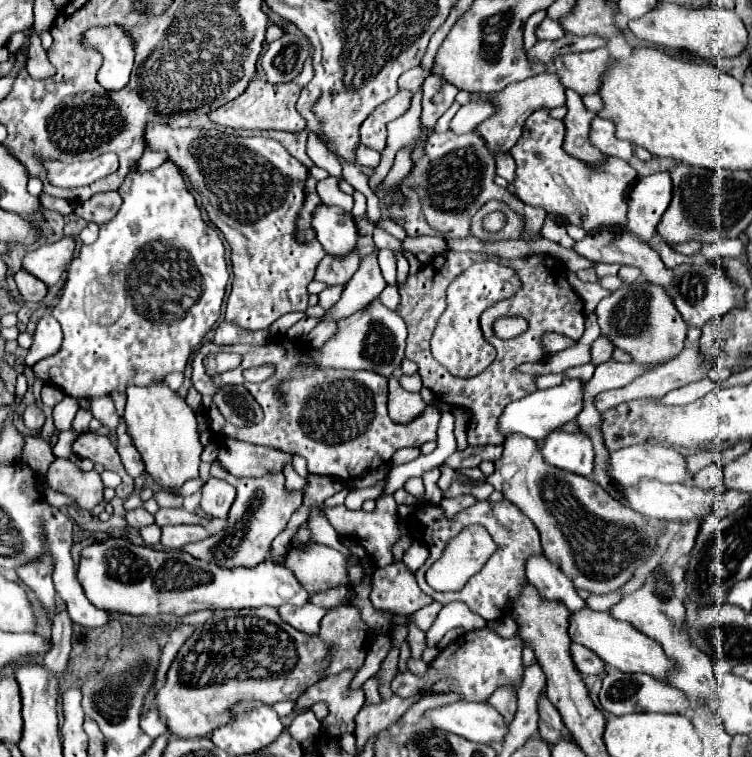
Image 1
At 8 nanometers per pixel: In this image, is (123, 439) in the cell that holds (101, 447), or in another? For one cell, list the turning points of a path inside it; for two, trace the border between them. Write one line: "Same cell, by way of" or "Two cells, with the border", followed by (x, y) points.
Two cells, with the border (114, 439), (117, 451), (119, 452), (121, 461), (123, 462), (123, 465), (125, 466), (127, 473), (131, 475), (131, 477), (134, 477), (135, 479)

